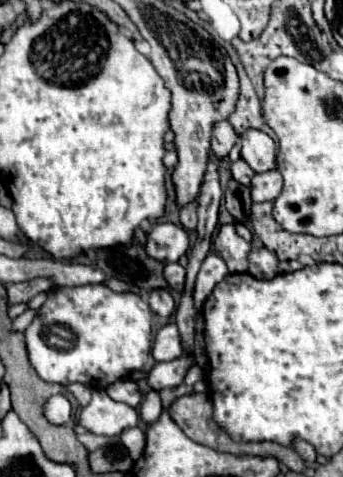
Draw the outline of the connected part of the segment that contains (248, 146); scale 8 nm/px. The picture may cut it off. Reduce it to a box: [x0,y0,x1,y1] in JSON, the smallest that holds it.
[241,129,275,173]

